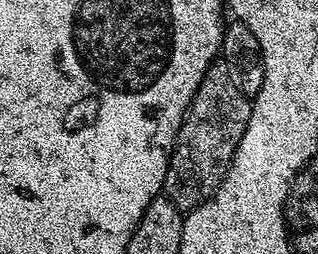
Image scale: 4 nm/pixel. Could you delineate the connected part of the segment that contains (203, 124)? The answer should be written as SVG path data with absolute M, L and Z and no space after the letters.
M216 59L205 71L205 79L201 79L201 87L197 87L187 114L183 117L169 159L169 167L165 171L163 193L181 211L196 209L198 205L205 203L213 196L217 187L221 187L227 174L227 168L231 165L233 155L245 135L245 127L249 127L251 102L252 98L246 97L241 91L241 87L237 87L237 83L233 83L233 75L229 71L226 61Z

